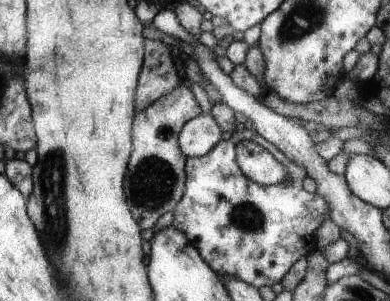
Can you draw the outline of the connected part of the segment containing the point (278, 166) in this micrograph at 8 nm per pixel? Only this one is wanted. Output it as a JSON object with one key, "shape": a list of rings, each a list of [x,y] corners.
{"shape":[[[242,141],[237,147],[237,161],[250,181],[260,185],[270,186],[284,181],[288,183],[290,179],[284,164],[257,143]]]}

